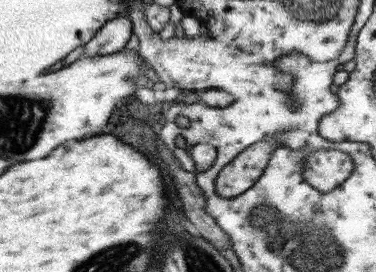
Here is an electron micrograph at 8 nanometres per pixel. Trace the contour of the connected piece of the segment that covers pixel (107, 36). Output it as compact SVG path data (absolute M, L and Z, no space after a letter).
M119 16L109 22L105 22L95 35L84 44L80 56L90 57L113 54L123 49L132 34L132 26L127 17Z

